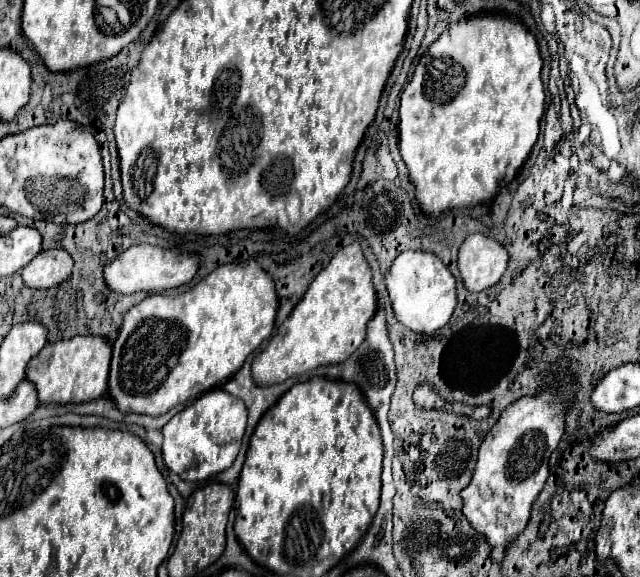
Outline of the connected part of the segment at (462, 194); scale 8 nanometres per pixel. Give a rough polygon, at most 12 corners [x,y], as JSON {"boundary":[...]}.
{"boundary":[[475,16],[423,54],[399,150],[425,216],[489,202],[539,136],[543,60]]}

